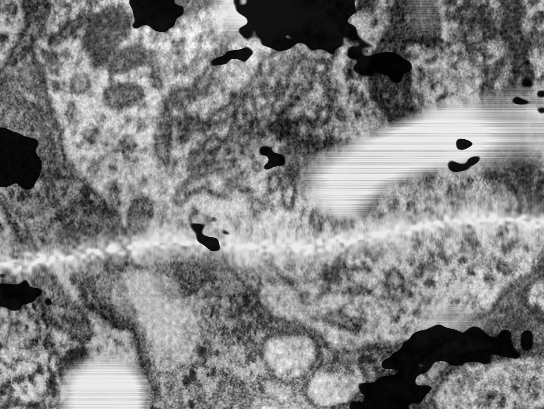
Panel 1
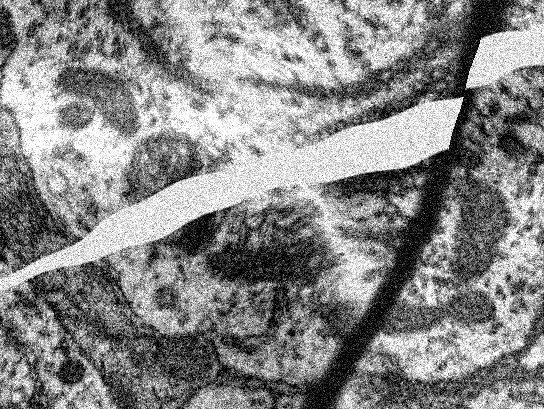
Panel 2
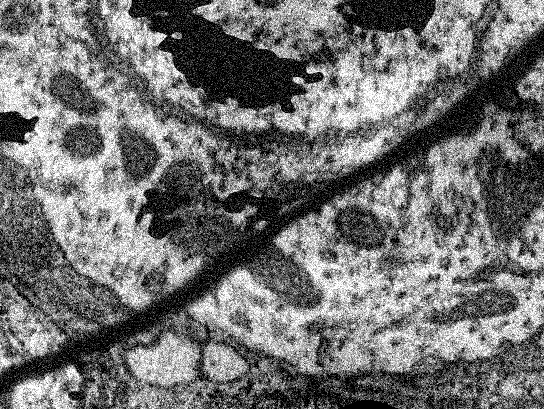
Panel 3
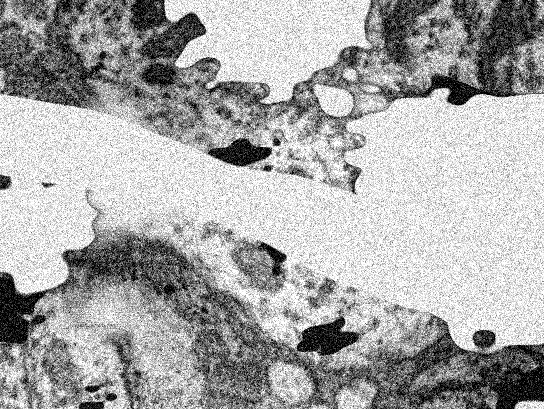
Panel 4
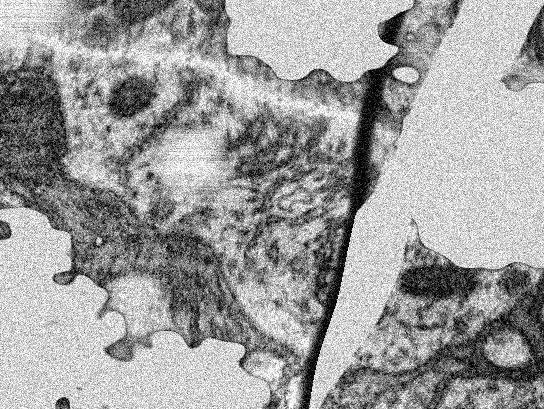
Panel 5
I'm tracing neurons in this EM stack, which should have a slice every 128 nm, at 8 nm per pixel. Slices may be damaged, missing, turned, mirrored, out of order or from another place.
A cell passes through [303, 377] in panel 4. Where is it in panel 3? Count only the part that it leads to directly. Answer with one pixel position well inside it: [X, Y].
[177, 361]

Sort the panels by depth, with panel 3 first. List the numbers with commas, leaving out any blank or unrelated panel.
3, 2, 5, 1, 4

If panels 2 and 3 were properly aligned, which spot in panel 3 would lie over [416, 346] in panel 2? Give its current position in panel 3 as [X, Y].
[426, 339]

